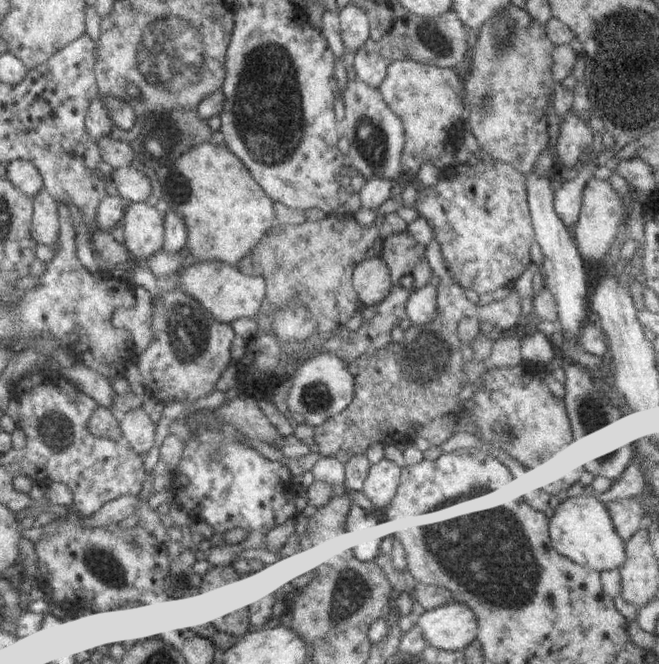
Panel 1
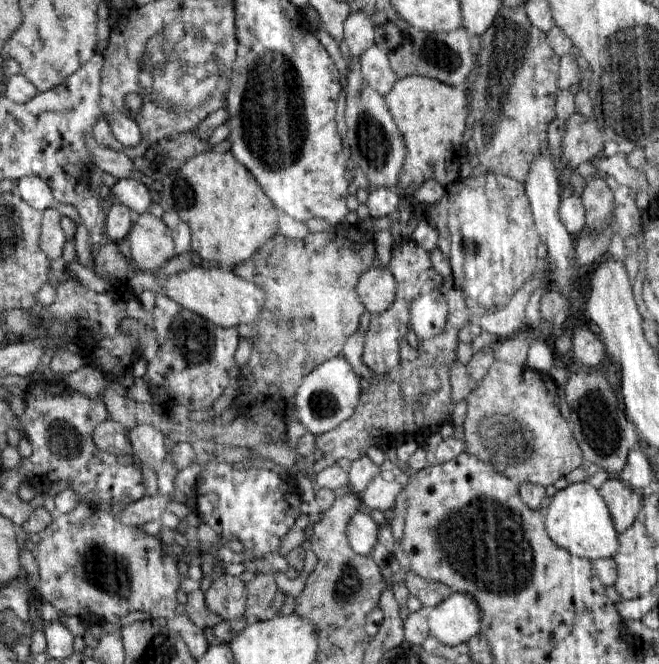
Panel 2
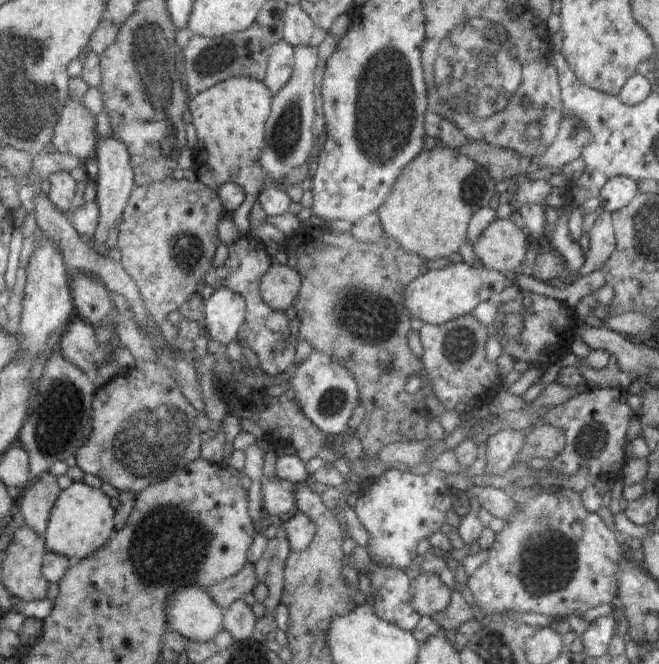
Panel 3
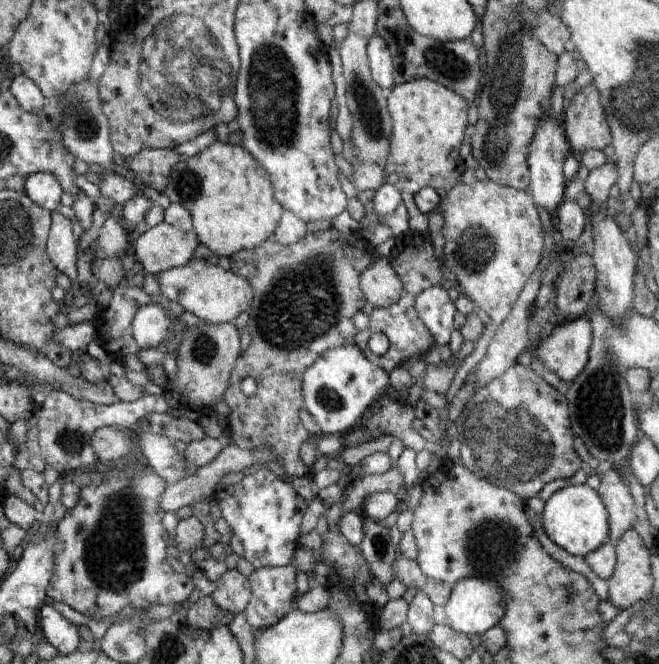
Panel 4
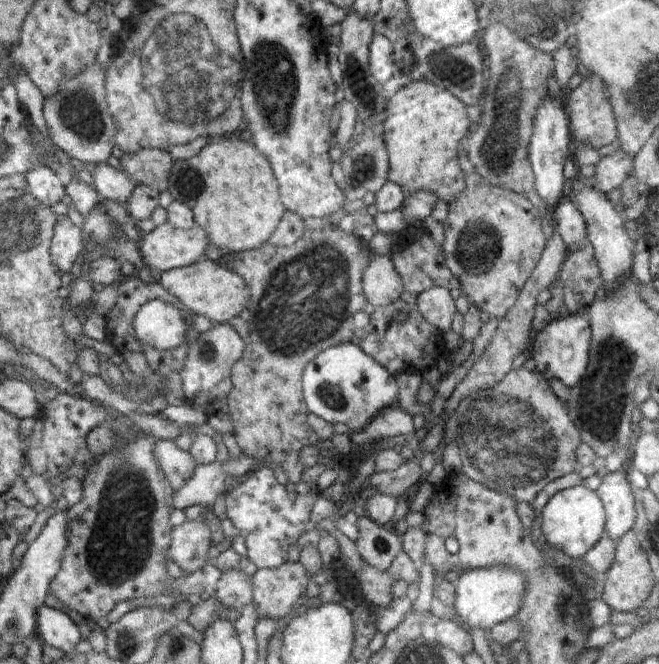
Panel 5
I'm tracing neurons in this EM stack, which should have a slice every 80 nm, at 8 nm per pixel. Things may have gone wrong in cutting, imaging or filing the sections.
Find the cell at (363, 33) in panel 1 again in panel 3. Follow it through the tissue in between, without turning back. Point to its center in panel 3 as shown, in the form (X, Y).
(297, 28)

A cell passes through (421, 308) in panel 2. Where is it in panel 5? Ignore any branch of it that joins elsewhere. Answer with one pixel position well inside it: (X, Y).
(437, 306)

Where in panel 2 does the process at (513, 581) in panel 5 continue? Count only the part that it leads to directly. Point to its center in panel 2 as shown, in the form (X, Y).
(458, 620)

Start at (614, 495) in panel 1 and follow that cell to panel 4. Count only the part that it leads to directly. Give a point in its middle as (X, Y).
(645, 461)

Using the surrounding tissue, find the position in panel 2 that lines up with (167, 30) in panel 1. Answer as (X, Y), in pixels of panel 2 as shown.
(172, 44)

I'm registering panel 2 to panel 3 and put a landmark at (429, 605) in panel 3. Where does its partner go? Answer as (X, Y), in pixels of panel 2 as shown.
(229, 605)

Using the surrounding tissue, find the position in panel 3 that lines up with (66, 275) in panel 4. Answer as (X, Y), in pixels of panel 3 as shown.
(592, 275)

